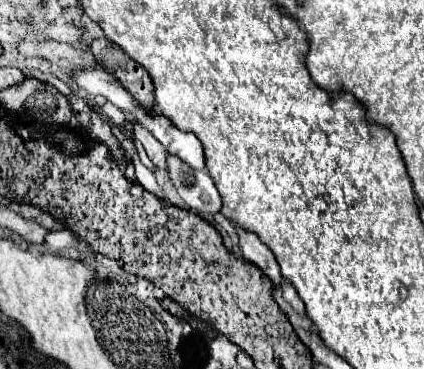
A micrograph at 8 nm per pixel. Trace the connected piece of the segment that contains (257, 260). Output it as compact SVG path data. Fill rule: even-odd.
M237 229L237 235L239 235L239 247L243 253L243 259L257 265L273 281L275 287L281 287L283 277L279 273L279 263L275 261L275 255L271 253L271 249L265 243L261 243L257 235L249 231Z

